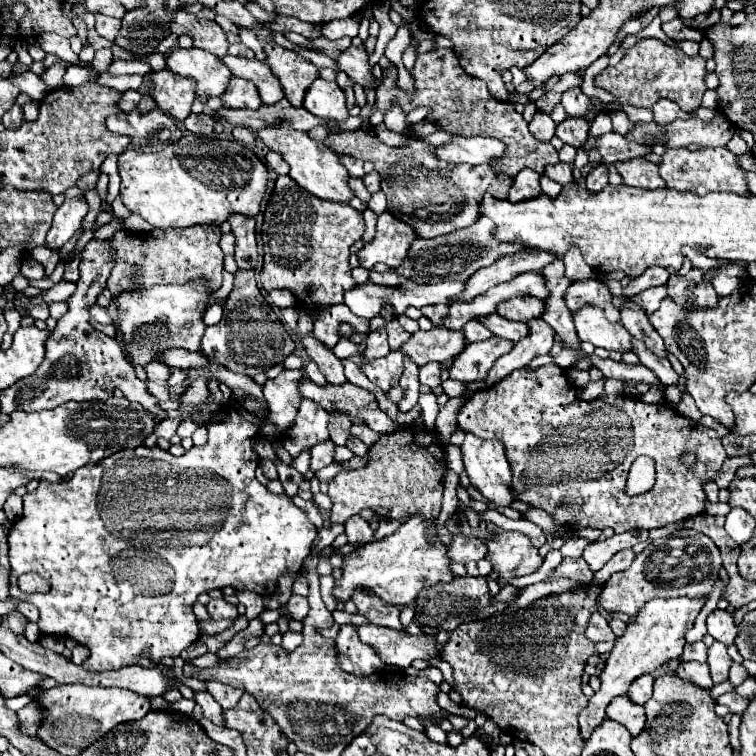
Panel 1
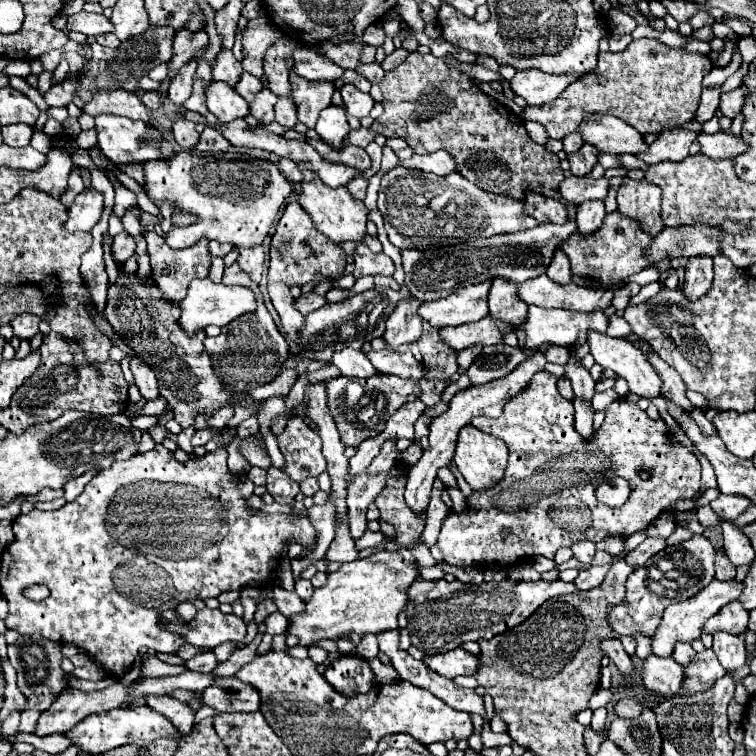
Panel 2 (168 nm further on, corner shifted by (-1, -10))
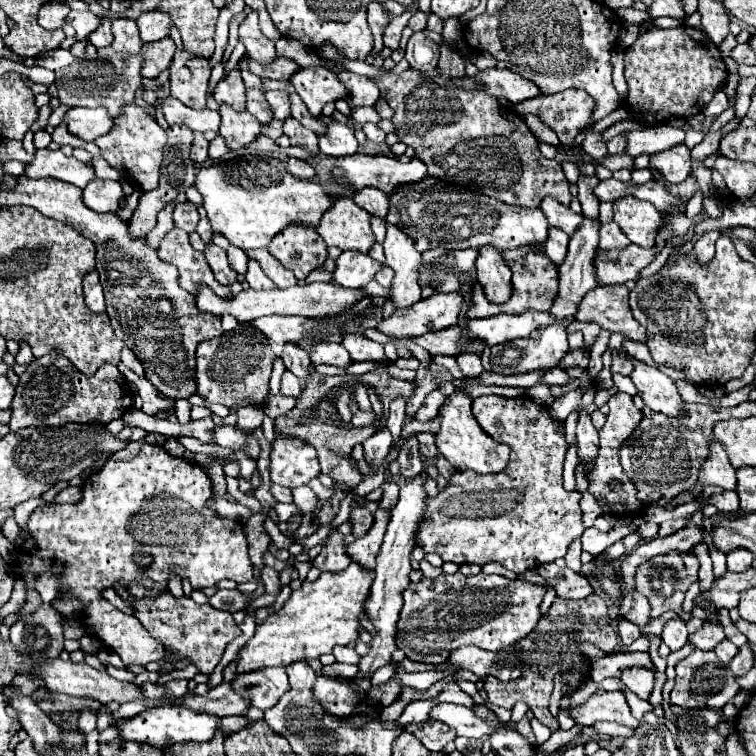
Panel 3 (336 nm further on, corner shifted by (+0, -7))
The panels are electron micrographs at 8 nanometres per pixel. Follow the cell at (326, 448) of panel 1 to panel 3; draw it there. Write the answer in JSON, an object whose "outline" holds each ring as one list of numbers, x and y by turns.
{"outline":[[299,486,299,488,291,490,291,492,293,492,293,502,295,502,297,506,299,506,301,514,307,514,307,512,313,512,317,496,313,494,313,490,311,490,309,486]]}

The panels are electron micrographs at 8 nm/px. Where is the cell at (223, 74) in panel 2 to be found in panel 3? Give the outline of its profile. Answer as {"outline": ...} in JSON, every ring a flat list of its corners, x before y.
{"outline":[[233,68,229,74,221,78,213,92,217,102,227,102,235,110,245,110,245,84,241,80,239,68]]}

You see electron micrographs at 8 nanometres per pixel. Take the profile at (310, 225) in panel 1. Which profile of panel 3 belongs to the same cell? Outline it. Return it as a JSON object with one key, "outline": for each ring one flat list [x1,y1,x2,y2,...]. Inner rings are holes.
{"outline":[[305,224,285,226,269,244,269,252,279,264,291,270,295,277,305,279,319,266,319,252,327,258,327,246,319,234],[318,252,318,254,317,254]]}

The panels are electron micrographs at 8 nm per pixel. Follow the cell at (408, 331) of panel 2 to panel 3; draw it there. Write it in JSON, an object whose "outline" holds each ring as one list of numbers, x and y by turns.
{"outline":[[391,224,387,226,383,250,385,264,395,270,395,278,391,284,391,302,397,312,411,308,415,302,421,300,421,288,417,284,421,252,415,250,415,244,407,234]]}

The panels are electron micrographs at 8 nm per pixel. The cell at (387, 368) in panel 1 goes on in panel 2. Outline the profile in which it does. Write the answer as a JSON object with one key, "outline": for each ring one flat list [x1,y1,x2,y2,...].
{"outline":[[350,347,336,351,332,357,332,365,336,365,344,377,352,377,352,379,368,379,368,377,376,375,376,369,366,359,366,355,362,351,350,349]]}

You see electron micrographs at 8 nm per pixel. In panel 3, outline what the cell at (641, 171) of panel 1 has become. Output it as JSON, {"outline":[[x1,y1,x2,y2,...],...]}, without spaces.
{"outline":[[623,196,613,202,613,212,613,220,619,224,619,228,623,228,633,244,643,248,651,248,655,244,663,214,649,200]]}

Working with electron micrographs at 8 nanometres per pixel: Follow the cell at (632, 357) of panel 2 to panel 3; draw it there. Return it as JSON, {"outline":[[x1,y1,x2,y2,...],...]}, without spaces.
{"outline":[[617,352,617,354,627,360,633,360,633,372,629,374,629,378,633,380,637,394,643,398,645,406,649,406,653,412,663,412,667,416,683,414,681,408,683,400,677,392,675,382,667,374,663,374,655,366,647,366,645,362,637,360,627,352]]}

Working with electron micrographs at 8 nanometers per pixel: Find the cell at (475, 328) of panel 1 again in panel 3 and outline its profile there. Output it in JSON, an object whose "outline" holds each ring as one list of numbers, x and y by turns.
{"outline":[[463,352,457,356,457,364,463,372,463,376,479,376,483,372,481,356,477,352]]}

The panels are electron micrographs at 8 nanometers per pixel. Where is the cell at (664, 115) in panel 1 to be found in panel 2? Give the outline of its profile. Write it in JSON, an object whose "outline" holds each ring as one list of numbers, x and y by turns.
{"outline":[[666,129,660,133,660,137,648,147,646,153,640,153,638,157,646,163,662,163,662,161,684,161,692,141,696,139,696,133,684,131,684,129]]}

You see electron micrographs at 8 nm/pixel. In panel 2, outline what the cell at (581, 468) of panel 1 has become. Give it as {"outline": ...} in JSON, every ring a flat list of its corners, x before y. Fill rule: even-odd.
{"outline":[[540,371,520,395,504,405,504,411,498,419,472,419,472,425,476,429,494,437,502,437,502,441,510,449,510,459,506,475,500,483,496,483,496,487,480,493,474,491,470,497,466,497,466,511,456,513,452,509,444,519,436,545,442,551,442,559,446,563,458,567,510,567,520,563,520,559,528,561,536,555,554,559,560,547,570,547,580,539,598,543,608,535,630,537,636,531,644,531,662,511,670,509,676,501,692,499,698,493,700,463,690,449,666,437,668,427,662,419,654,421,638,405,626,401,626,397,618,397,606,407,606,419,600,431,592,435,592,443,584,443,584,439,574,429,574,407,568,399,560,397,556,381,558,379,554,375],[640,469,652,471,652,477,648,481,642,481,638,475],[610,477,626,479,632,489,628,501,618,509,612,509,594,497,596,487]]}

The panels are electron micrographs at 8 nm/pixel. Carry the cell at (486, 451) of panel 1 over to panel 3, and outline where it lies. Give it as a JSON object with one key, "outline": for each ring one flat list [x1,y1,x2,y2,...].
{"outline":[[455,392,445,400,441,408,441,430,435,434,435,444,439,452,461,472,465,470,473,470,477,474,501,472,509,462,511,448,499,440,493,440,489,434,483,432,483,428,479,426,479,422,471,412,471,402,473,400,461,392]]}

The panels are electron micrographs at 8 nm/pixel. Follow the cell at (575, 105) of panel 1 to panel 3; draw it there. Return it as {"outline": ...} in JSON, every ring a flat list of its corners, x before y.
{"outline":[[661,124,659,128,627,130,627,132,623,132,623,136,625,136,625,144,627,144,625,152,629,156,663,152,685,140,685,132,681,128,675,128,673,124]]}

